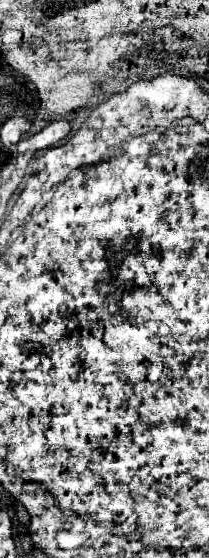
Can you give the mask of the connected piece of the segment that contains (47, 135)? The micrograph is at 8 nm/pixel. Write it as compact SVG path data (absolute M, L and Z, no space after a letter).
M60 120L60 122L50 122L48 126L44 126L38 134L42 134L42 140L44 144L50 146L56 146L60 140L64 140L68 134L70 134L70 124L66 120Z

